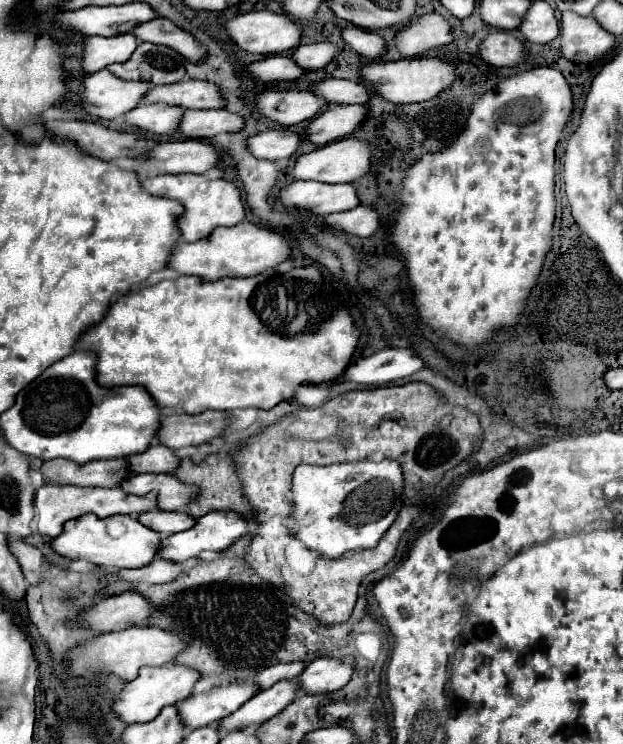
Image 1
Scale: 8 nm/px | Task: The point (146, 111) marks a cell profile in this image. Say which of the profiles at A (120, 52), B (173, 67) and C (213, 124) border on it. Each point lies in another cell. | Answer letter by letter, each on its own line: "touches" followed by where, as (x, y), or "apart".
A: apart
B: apart
C: touches (180, 120)

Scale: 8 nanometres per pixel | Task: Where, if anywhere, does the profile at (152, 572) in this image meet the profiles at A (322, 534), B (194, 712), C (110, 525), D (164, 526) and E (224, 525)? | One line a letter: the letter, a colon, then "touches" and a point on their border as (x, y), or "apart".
A: apart
B: apart
C: touches (138, 568)
D: apart
E: touches (167, 559)

